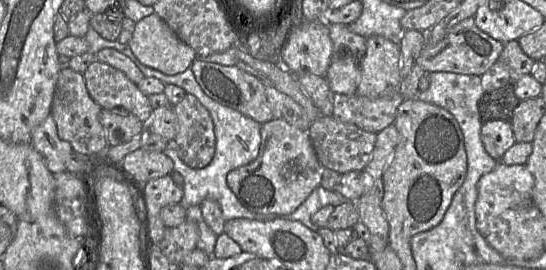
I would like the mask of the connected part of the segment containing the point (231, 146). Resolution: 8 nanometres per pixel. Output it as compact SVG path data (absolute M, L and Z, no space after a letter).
M88 27L87 33L84 38L86 39L89 45L89 51L96 54L98 51L105 48L113 48L127 57L129 57L140 69L145 77L155 77L161 80L164 84L174 84L183 88L186 93L194 95L202 105L209 111L213 124L214 124L214 133L216 137L216 150L212 161L204 168L194 169L186 165L177 154L176 149L173 145L168 145L163 153L171 158L173 161L174 167L173 171L180 173L184 178L184 195L181 201L181 204L187 209L190 206L200 205L201 202L205 199L211 199L217 201L222 209L222 215L225 221L234 219L234 218L247 218L247 219L256 219L256 220L272 220L277 216L285 215L259 215L249 211L244 207L232 190L229 188L226 182L227 174L244 165L247 165L254 161L259 154L260 145L261 145L261 134L260 128L261 124L249 116L242 114L241 112L225 106L211 97L209 97L198 84L195 75L192 69L189 67L182 73L175 75L167 75L156 69L152 69L143 65L133 54L131 48L128 44L122 44L115 41L109 41L102 38L92 27Z

